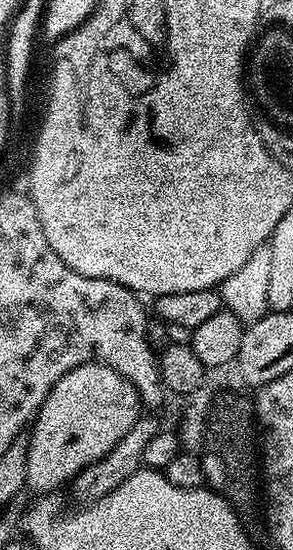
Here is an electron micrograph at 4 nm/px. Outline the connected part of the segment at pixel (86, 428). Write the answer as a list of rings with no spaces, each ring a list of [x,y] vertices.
[[[87,362],[66,372],[66,376],[50,388],[30,426],[27,489],[37,490],[37,495],[44,496],[56,492],[59,486],[67,487],[86,467],[106,456],[141,416],[140,393],[128,378],[114,372],[114,368],[101,362]]]

